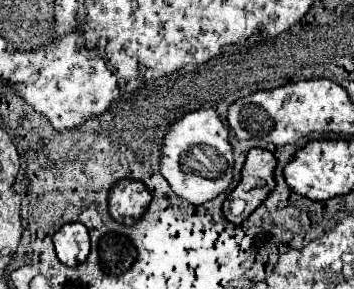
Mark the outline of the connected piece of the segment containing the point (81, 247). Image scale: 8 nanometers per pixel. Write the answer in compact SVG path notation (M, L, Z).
M81 223L63 225L55 233L53 243L55 243L59 261L67 267L81 265L89 255L89 233L87 233L87 227Z

